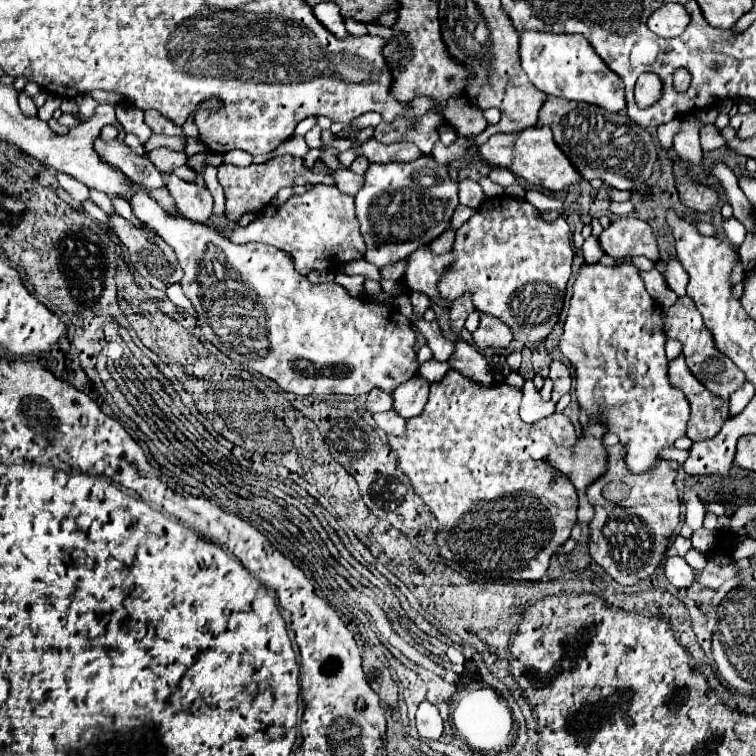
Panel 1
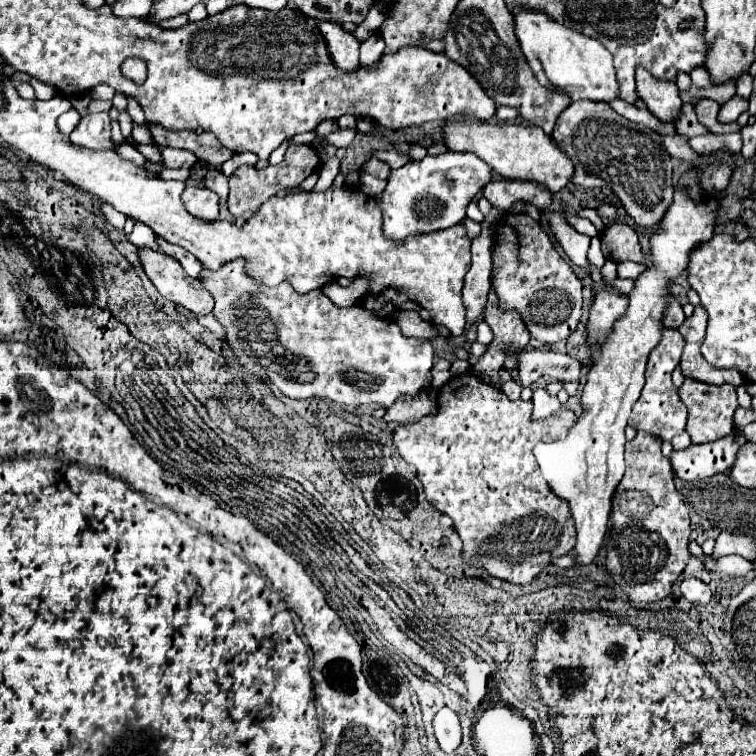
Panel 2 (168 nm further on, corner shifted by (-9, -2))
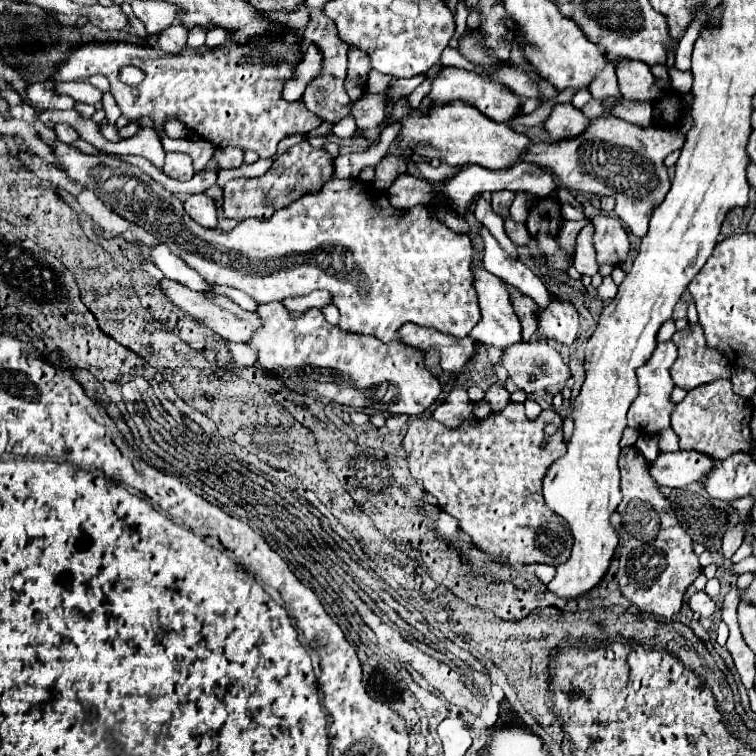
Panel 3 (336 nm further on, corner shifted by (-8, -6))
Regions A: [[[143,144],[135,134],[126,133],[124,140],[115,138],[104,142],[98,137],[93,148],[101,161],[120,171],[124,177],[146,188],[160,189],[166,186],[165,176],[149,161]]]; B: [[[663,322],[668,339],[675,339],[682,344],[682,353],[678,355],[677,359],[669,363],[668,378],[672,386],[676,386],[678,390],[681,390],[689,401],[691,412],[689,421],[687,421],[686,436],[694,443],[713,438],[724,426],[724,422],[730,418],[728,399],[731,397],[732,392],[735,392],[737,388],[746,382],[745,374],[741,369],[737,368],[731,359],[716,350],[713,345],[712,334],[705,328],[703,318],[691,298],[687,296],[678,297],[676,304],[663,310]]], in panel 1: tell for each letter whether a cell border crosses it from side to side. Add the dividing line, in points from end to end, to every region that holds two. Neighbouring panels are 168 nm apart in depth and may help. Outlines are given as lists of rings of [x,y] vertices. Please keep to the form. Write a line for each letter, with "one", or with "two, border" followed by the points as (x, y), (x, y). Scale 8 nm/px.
A: two, border (121, 140), (135, 153), (145, 155)
B: two, border (681, 353), (688, 370), (711, 391), (727, 399)

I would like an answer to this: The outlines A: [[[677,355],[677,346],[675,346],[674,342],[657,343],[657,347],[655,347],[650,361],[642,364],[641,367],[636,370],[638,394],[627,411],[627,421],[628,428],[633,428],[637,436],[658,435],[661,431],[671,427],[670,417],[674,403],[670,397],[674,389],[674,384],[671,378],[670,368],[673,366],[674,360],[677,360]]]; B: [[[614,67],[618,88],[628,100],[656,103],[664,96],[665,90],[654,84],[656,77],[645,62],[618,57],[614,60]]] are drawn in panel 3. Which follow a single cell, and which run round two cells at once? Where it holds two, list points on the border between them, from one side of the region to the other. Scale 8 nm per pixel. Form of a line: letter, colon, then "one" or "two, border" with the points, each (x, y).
A: one
B: one

